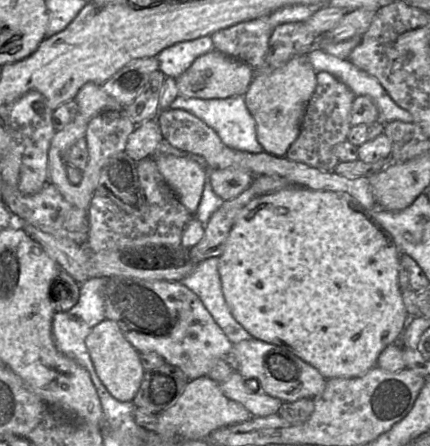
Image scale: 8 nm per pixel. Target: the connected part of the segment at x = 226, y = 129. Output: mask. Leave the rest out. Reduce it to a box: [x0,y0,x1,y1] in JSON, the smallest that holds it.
[170,95,264,153]

